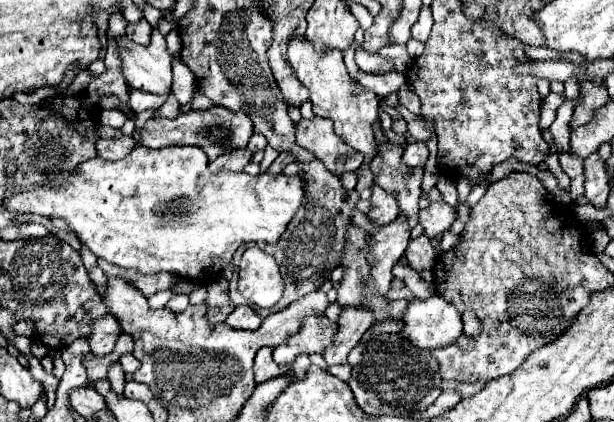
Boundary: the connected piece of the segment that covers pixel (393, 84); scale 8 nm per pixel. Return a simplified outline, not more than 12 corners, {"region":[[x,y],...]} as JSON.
{"region":[[356,43],[344,52],[344,62],[363,87],[380,97],[406,84],[406,75],[395,70],[366,74],[355,63]]}

